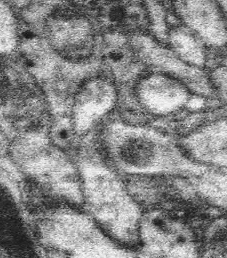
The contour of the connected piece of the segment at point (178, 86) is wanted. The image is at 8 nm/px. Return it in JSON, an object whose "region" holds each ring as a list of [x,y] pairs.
{"region":[[[149,72],[135,84],[135,97],[139,99],[139,105],[145,113],[154,117],[172,117],[175,112],[182,110],[192,92],[183,83],[167,76],[161,72]]]}

